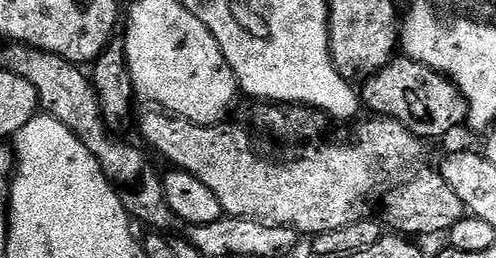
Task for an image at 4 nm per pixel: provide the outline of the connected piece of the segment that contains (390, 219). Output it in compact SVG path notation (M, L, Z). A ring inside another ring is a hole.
M438 170L414 172L415 179L407 183L407 187L392 186L386 192L387 200L383 203L383 215L386 226L392 232L408 237L420 237L419 235L439 235L450 232L457 221L461 221L465 214L465 208L461 197L453 193L449 181Z

